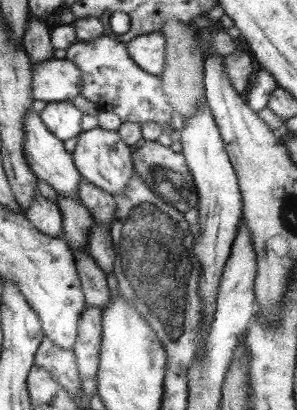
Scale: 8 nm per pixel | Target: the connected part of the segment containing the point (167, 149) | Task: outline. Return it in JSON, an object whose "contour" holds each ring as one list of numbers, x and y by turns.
{"contour":[[141,139,132,146,132,163,134,172,153,191,155,196,161,197,165,204,172,205,179,212,185,213,190,208,198,208,199,197,193,177,190,175,186,158,182,153,175,152,170,146,157,141]]}

